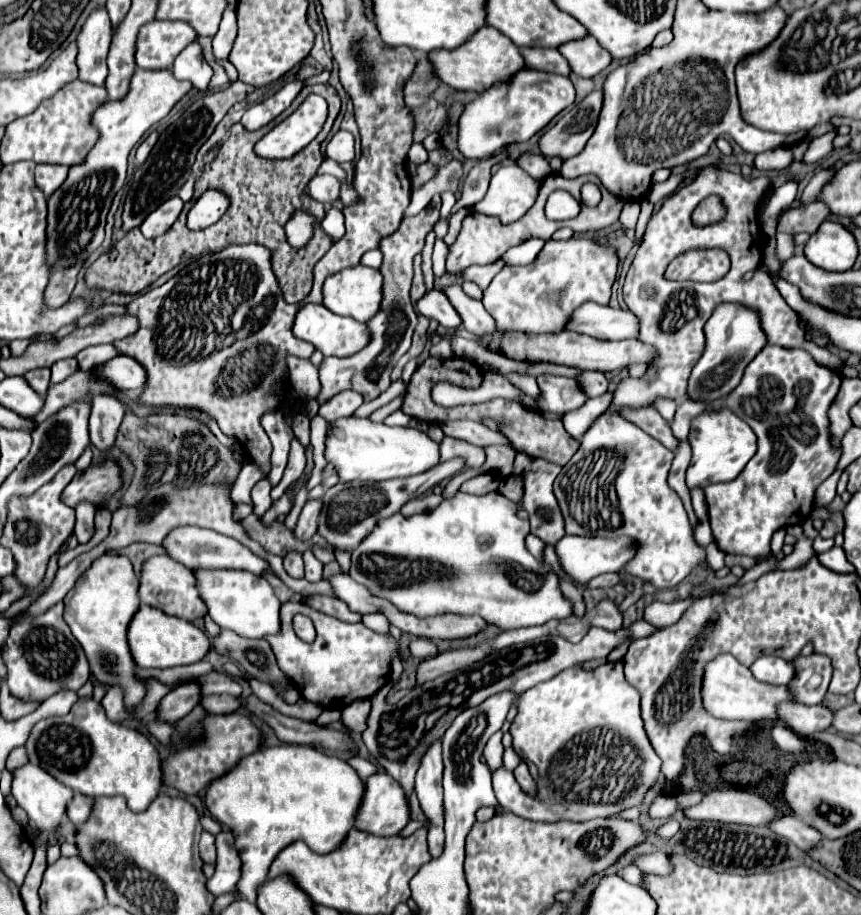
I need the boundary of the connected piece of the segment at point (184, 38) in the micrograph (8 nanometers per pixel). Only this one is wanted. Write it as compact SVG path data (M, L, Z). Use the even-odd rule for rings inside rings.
M153 20L141 26L137 38L137 66L145 70L171 68L175 56L197 38L187 22Z

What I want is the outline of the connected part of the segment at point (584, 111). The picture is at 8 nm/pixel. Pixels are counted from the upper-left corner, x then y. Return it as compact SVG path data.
M601 90L585 96L553 128L549 128L541 136L539 140L541 152L545 156L561 156L563 160L579 154L595 132L601 106L603 106Z

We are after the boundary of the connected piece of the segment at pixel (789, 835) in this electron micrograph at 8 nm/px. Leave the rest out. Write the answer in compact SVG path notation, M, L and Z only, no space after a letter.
M791 814L777 816L775 820L771 820L771 822L767 824L767 828L773 830L775 834L779 834L779 836L791 840L791 842L793 842L795 846L799 846L801 850L811 850L811 848L815 848L815 846L819 844L819 840L821 840L821 834L819 834L815 828L807 826L805 822L801 822L799 818L791 816Z

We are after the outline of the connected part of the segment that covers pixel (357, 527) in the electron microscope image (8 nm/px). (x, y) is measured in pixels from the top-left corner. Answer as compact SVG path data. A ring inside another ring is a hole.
M461 458L449 460L445 464L439 464L431 468L429 472L409 476L409 478L395 478L385 482L339 482L331 486L323 496L323 510L319 516L319 534L333 546L333 548L347 548L355 550L359 542L373 530L377 518L391 516L399 512L399 508L431 490L435 484L441 484L443 480L455 476L465 468L465 462Z

